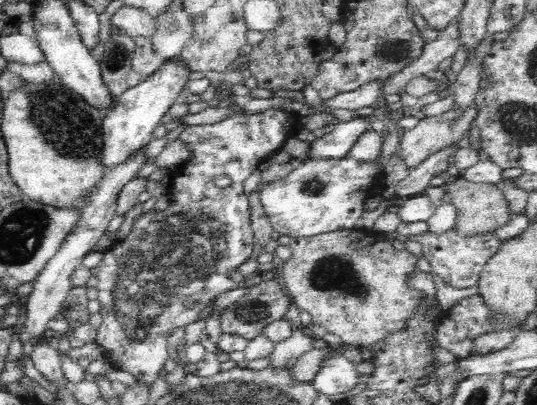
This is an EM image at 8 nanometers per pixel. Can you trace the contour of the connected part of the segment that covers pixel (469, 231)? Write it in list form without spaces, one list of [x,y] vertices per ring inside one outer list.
[[[460,176],[458,179],[454,178],[446,188],[450,194],[450,204],[453,204],[457,210],[455,226],[458,236],[473,238],[493,234],[496,230],[504,228],[512,218],[503,192],[497,185],[470,182]]]

